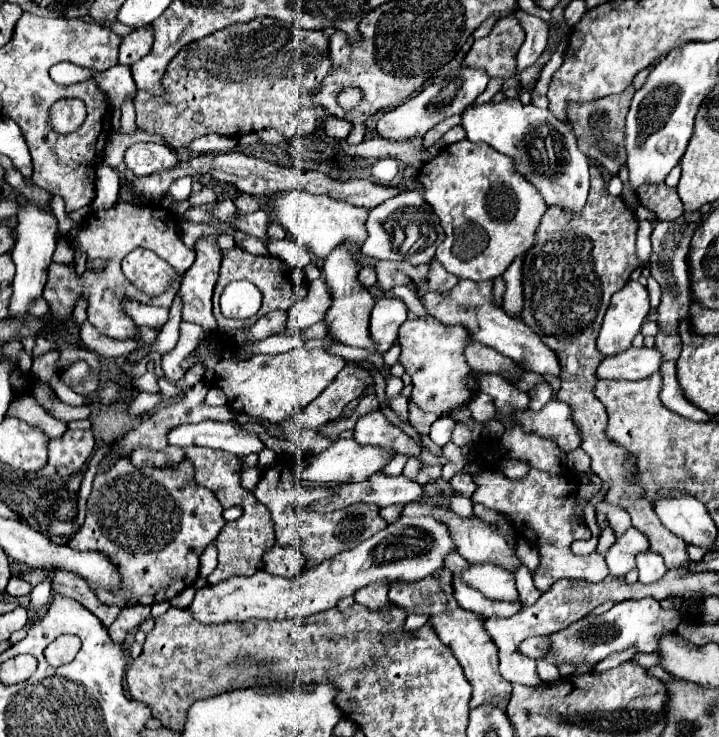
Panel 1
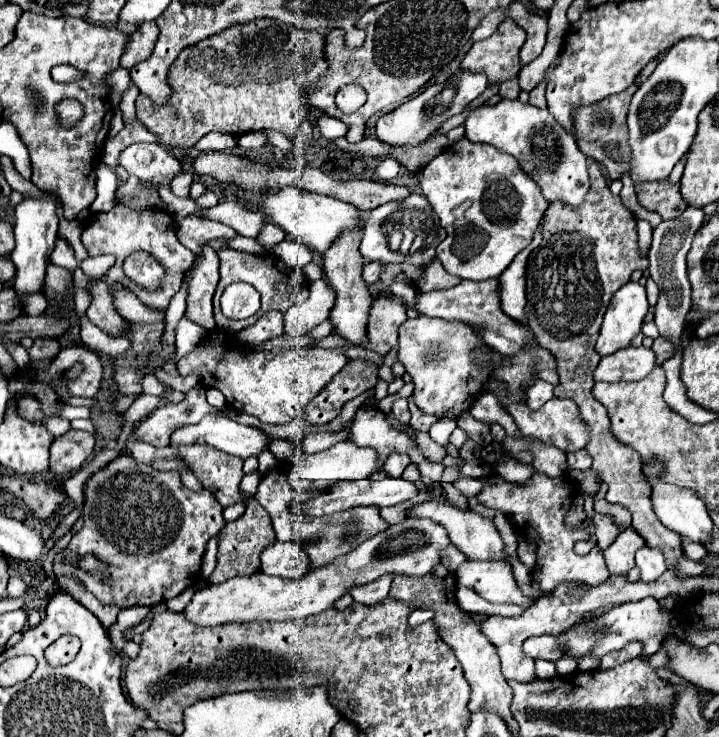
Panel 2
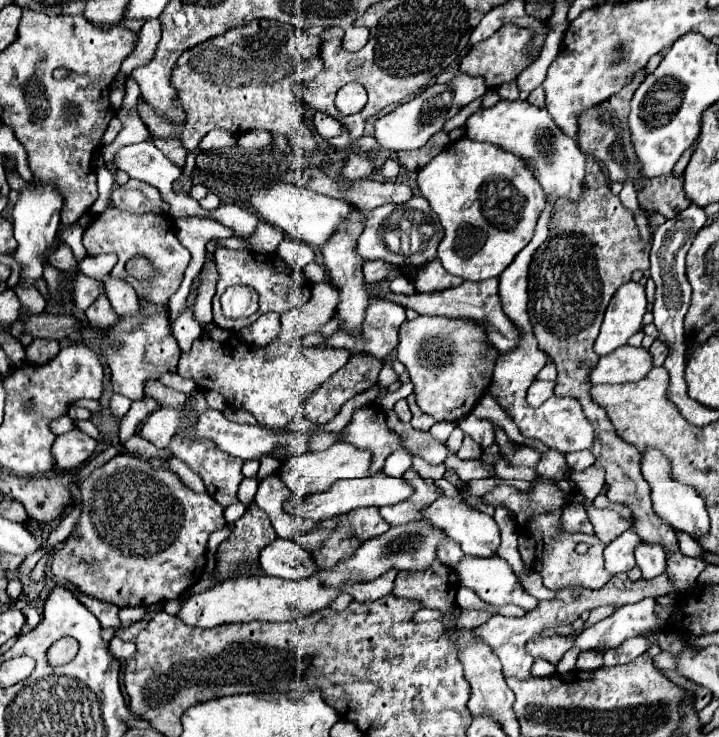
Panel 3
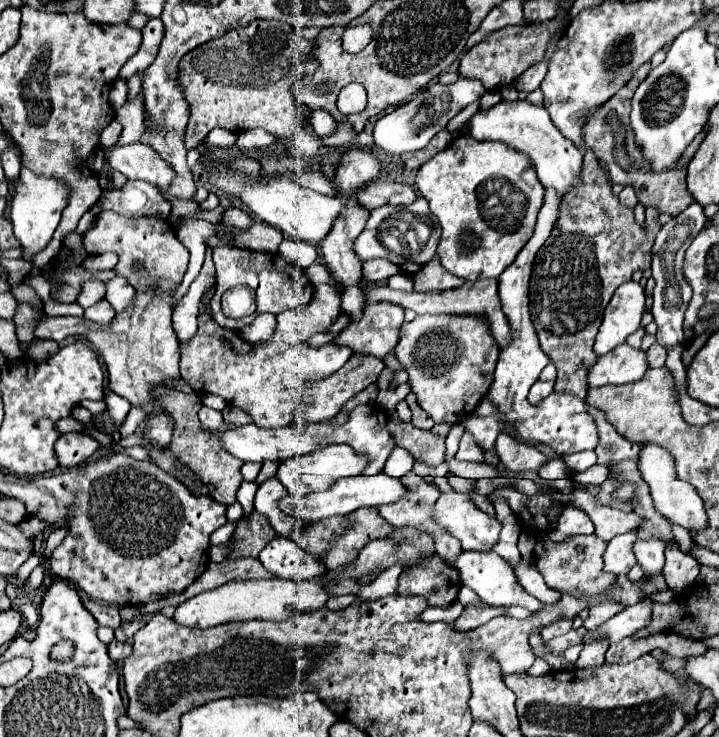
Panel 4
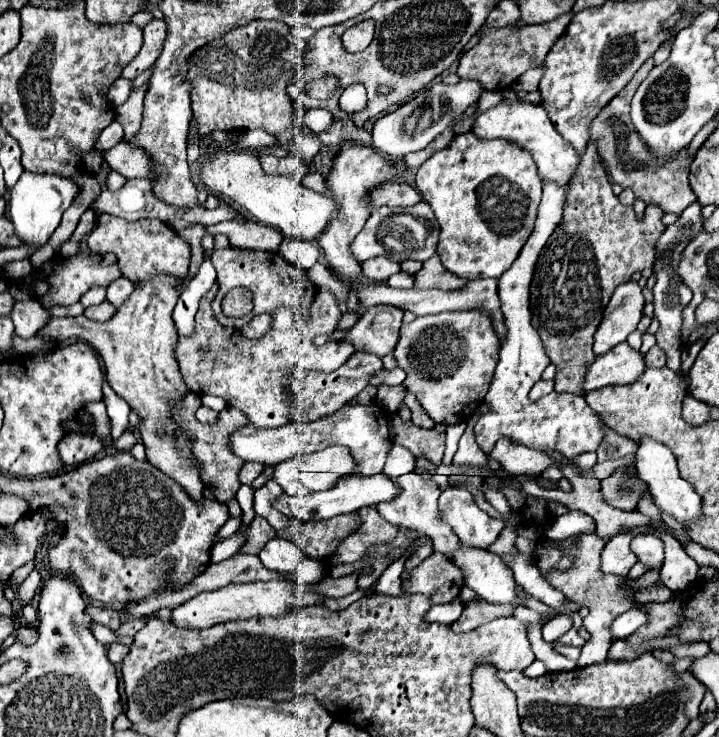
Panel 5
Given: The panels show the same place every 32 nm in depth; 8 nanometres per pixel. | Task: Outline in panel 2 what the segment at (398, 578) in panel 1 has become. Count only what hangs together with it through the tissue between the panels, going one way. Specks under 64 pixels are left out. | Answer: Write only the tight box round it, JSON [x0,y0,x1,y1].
[184,518,450,626]

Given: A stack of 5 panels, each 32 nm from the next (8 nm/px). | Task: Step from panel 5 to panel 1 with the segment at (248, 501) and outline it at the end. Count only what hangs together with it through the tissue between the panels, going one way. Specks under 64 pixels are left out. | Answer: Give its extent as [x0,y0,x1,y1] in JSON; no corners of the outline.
[240,464,262,490]

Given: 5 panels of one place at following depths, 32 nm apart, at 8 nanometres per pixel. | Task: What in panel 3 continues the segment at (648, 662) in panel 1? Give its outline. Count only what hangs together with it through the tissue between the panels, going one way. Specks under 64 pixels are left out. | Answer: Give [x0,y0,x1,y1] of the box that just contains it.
[653,650,676,670]

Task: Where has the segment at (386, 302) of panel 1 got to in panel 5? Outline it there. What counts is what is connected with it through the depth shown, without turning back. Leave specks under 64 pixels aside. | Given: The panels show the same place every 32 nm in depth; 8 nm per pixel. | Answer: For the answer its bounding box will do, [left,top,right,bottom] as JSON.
[342,304,404,358]

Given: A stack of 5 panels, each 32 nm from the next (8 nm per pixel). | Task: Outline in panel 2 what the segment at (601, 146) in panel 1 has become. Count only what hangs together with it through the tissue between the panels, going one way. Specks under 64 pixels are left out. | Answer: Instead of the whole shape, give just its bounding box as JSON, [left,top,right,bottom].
[572,84,638,178]

